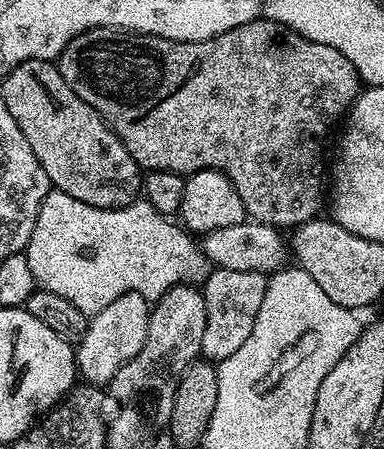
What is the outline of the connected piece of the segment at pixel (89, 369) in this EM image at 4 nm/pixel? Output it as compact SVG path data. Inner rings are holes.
M127 292L114 298L106 310L95 313L89 319L88 328L75 345L76 366L87 383L93 386L111 385L114 374L118 374L118 370L122 370L122 366L126 366L126 362L138 354L138 350L142 350L142 342L146 342L148 333L149 311L150 301L145 296Z

